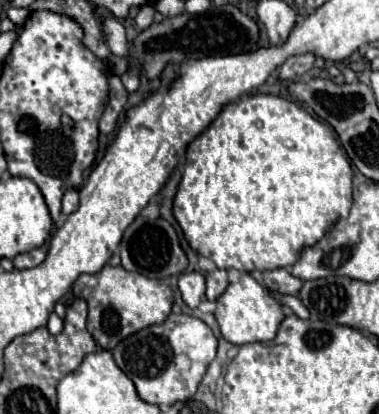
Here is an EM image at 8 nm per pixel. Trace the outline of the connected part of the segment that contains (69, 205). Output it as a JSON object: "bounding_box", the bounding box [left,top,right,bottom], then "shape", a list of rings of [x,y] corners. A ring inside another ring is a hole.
{"bounding_box":[62,190,78,214],"shape":[[[68,190],[62,198],[62,212],[72,214],[78,208],[78,190]]]}

